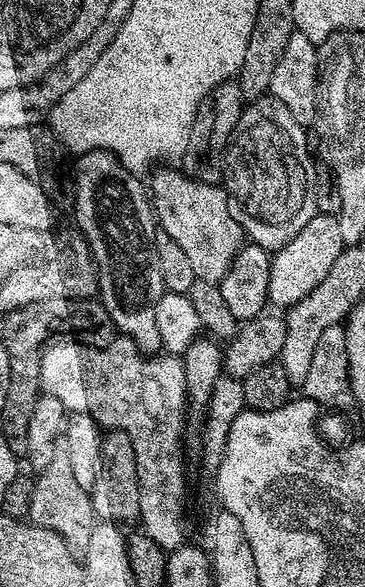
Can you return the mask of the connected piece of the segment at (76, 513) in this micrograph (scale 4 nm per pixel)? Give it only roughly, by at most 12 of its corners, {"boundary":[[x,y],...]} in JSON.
{"boundary":[[65,457],[34,476],[30,522],[86,549],[91,492]]}

